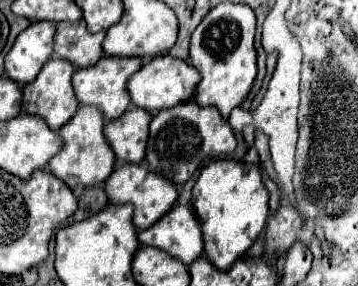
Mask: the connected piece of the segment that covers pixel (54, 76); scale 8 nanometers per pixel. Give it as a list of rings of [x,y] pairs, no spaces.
[[[50,59],[46,61],[46,65],[42,67],[42,71],[38,73],[38,77],[24,85],[24,101],[22,101],[22,111],[24,113],[30,113],[30,115],[38,115],[42,117],[50,129],[58,131],[62,125],[66,125],[74,113],[78,111],[78,99],[74,95],[74,89],[72,89],[72,75],[74,75],[74,65],[70,61],[64,61],[64,59]]]

